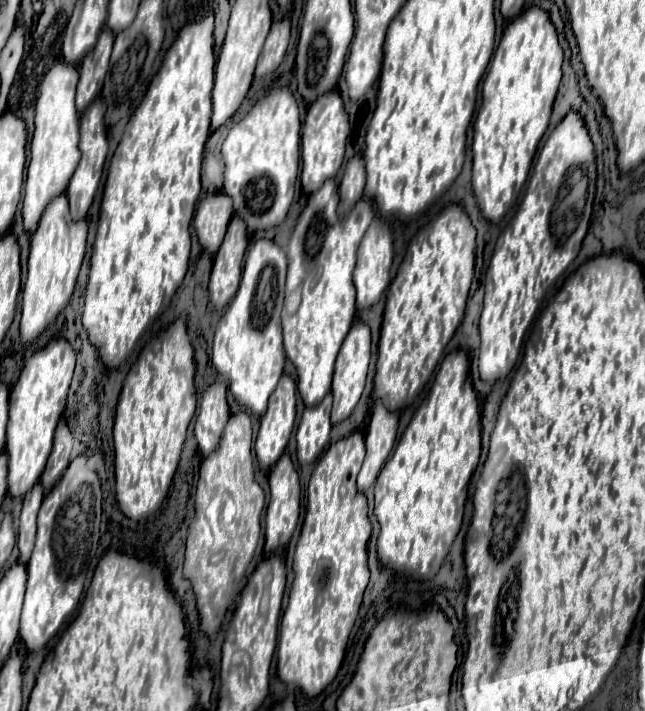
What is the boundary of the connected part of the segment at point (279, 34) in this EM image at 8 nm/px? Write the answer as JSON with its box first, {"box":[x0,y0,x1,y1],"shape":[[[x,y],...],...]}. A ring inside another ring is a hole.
{"box":[256,14,290,78],"shape":[[[284,14],[280,20],[274,20],[270,26],[268,38],[264,42],[262,54],[256,64],[256,78],[262,78],[280,66],[286,54],[288,42],[290,42],[290,16]]]}

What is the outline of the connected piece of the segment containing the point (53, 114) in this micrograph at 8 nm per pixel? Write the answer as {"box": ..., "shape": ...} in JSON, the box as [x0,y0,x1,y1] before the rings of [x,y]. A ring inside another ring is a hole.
{"box":[24,60,80,232],"shape":[[[56,60],[52,68],[44,74],[38,96],[36,96],[36,118],[34,118],[34,136],[30,144],[30,164],[24,184],[24,228],[28,232],[36,230],[40,212],[48,206],[52,196],[66,192],[72,172],[80,160],[78,150],[78,130],[80,130],[80,112],[74,106],[74,94],[78,84],[78,68],[64,60]]]}

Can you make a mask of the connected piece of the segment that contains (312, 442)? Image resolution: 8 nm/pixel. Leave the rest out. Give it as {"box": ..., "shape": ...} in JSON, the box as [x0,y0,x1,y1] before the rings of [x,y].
{"box":[296,394,332,464],"shape":[[[326,394],[318,406],[304,410],[296,430],[300,464],[312,464],[326,448],[330,438],[330,426],[332,426],[330,406],[332,406],[332,394]]]}

